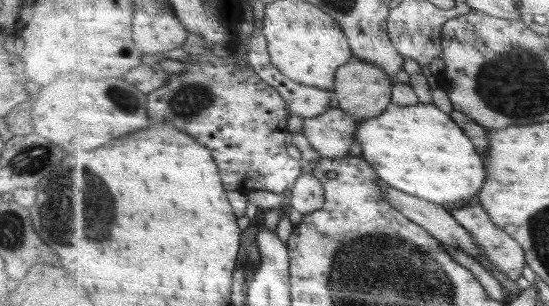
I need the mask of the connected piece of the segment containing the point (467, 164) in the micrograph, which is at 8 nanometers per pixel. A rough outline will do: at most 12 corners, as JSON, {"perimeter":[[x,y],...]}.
{"perimeter":[[434,103],[358,120],[383,181],[445,208],[479,203],[485,162]]}

